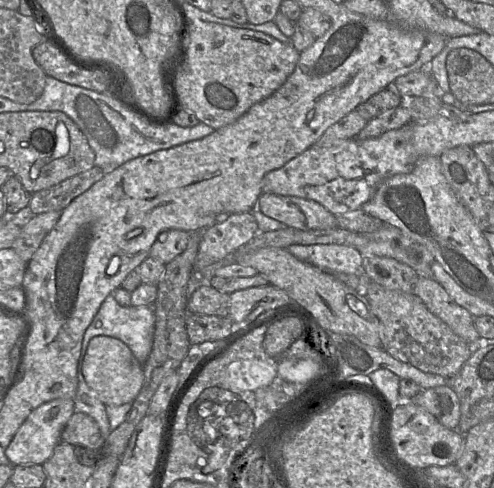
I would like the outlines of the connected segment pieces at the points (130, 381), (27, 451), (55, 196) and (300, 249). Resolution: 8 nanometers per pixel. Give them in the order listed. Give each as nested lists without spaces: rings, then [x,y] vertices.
[[[95,336],[90,340],[83,363],[83,375],[88,386],[106,406],[133,402],[144,381],[143,364],[124,342],[110,336]]]
[[[57,398],[40,405],[31,412],[15,433],[5,450],[6,457],[14,466],[43,465],[61,441],[61,432],[74,412],[75,403],[71,398]]]
[[[97,166],[70,177],[50,188],[31,194],[29,208],[33,215],[63,211],[75,198],[100,181],[105,172]]]
[[[291,244],[287,251],[297,259],[329,273],[362,273],[363,257],[353,246]]]

